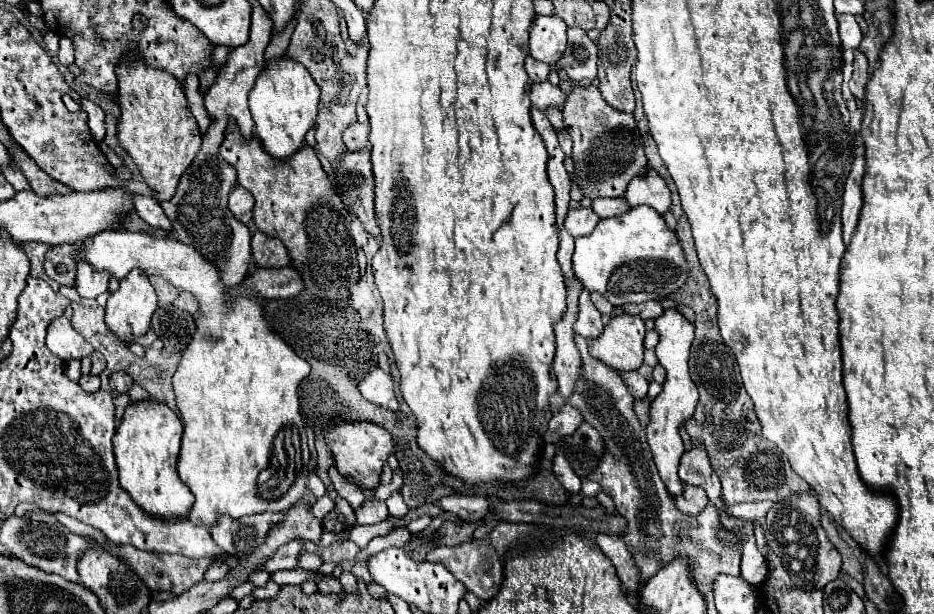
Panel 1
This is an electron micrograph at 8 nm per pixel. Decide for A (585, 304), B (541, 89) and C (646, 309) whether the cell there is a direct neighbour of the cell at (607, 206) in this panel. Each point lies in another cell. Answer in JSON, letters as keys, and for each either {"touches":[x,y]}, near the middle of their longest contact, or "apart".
{"A":"apart","B":"apart","C":"apart"}

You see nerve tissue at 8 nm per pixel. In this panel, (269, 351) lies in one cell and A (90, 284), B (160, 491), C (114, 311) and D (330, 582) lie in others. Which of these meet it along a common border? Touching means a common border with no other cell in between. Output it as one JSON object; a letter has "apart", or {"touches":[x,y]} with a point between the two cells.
{"A":{"touches":[93,268]},"B":{"touches":[177,470]},"C":{"touches":[132,270]},"D":"apart"}

